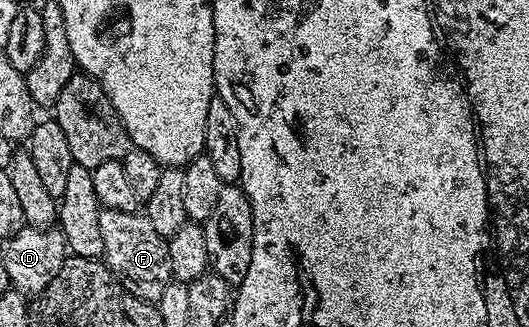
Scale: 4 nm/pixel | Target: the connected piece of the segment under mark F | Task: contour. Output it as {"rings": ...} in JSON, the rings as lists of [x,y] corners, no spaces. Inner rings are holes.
{"rings":[[[101,209],[98,225],[102,228],[103,261],[120,281],[120,285],[126,287],[134,297],[141,298],[143,302],[159,303],[162,292],[166,292],[173,276],[167,241],[158,236],[158,232],[154,232],[154,224],[150,224],[147,213],[131,214]]]}

